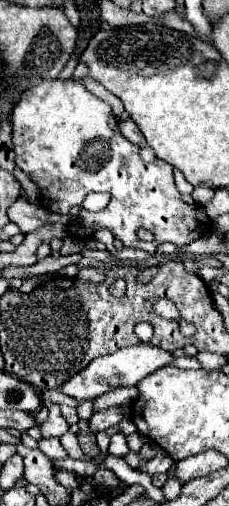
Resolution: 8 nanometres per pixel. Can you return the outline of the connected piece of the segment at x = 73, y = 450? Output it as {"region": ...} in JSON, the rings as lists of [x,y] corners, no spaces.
{"region":[[[70,431],[60,438],[62,446],[68,453],[68,456],[73,459],[81,459],[87,461],[87,455],[80,448],[77,435],[71,433]]]}

